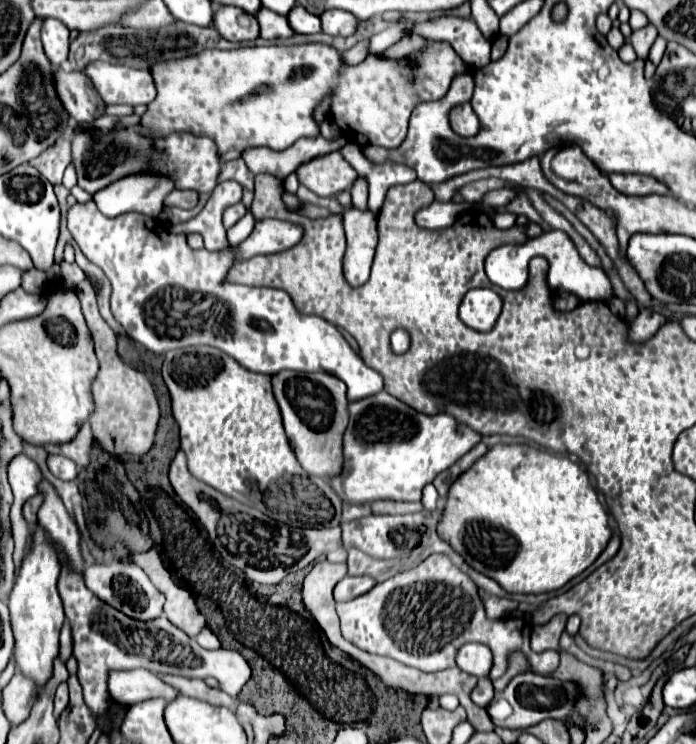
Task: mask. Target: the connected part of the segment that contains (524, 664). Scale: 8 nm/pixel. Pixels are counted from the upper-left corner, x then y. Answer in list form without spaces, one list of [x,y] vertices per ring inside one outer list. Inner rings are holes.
[[[512,652],[512,654],[508,656],[508,670],[506,670],[506,674],[504,674],[502,678],[498,678],[498,680],[510,680],[510,678],[514,678],[514,676],[520,674],[520,672],[532,672],[532,666],[530,666],[528,658],[526,658],[522,652]]]

